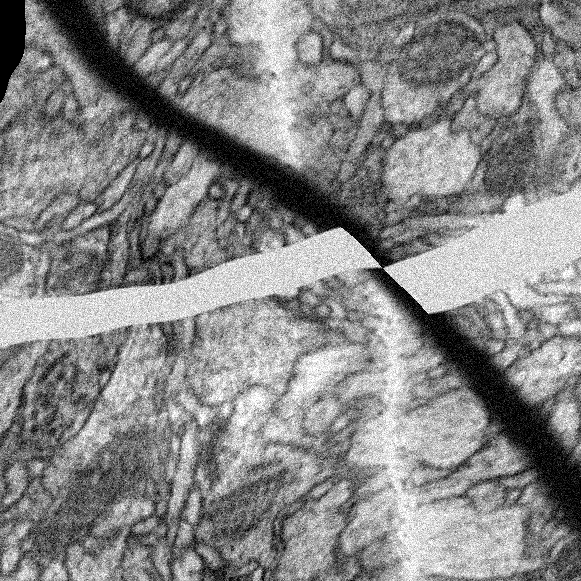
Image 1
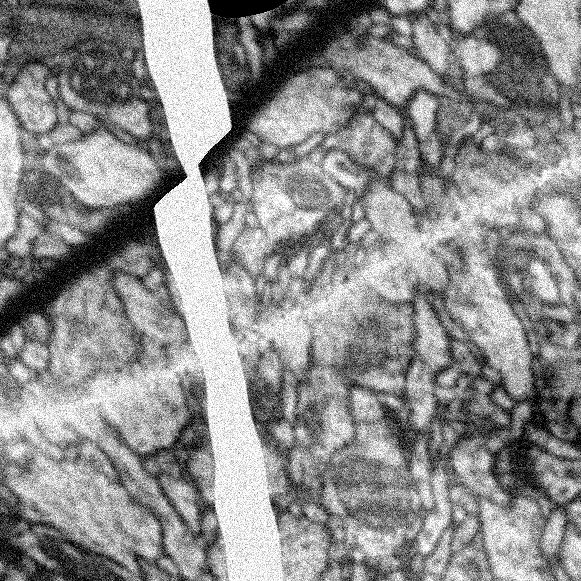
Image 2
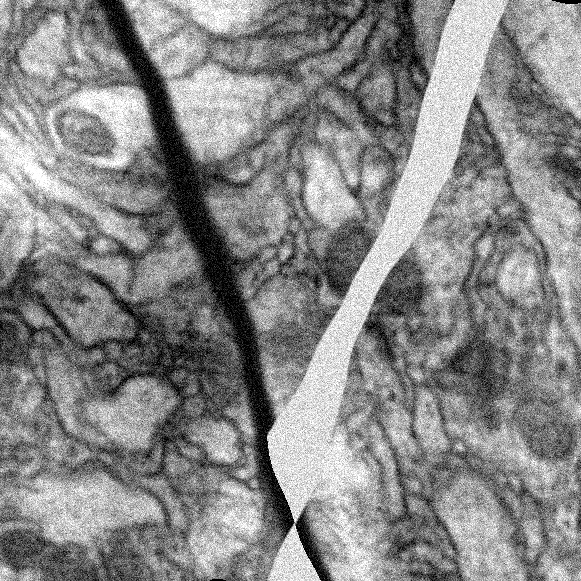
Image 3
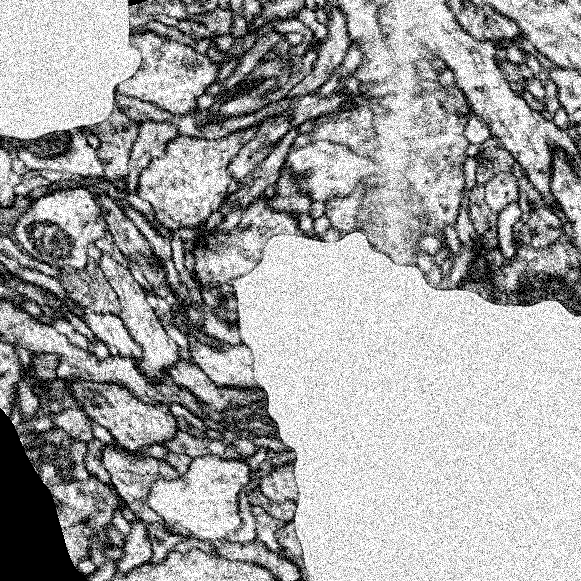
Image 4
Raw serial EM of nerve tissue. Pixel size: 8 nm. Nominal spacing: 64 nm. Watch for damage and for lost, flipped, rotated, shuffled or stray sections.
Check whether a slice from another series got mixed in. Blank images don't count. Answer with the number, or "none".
none

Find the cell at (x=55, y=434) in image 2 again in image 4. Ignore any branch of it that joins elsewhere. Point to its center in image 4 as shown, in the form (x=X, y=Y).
(x=138, y=550)

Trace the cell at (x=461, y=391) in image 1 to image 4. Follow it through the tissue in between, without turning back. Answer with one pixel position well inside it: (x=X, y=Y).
(x=202, y=505)

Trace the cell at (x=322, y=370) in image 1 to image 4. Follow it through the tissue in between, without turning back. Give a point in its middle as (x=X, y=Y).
(x=227, y=365)

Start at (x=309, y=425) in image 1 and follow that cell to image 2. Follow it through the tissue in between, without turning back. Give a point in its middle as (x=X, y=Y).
(x=288, y=389)

